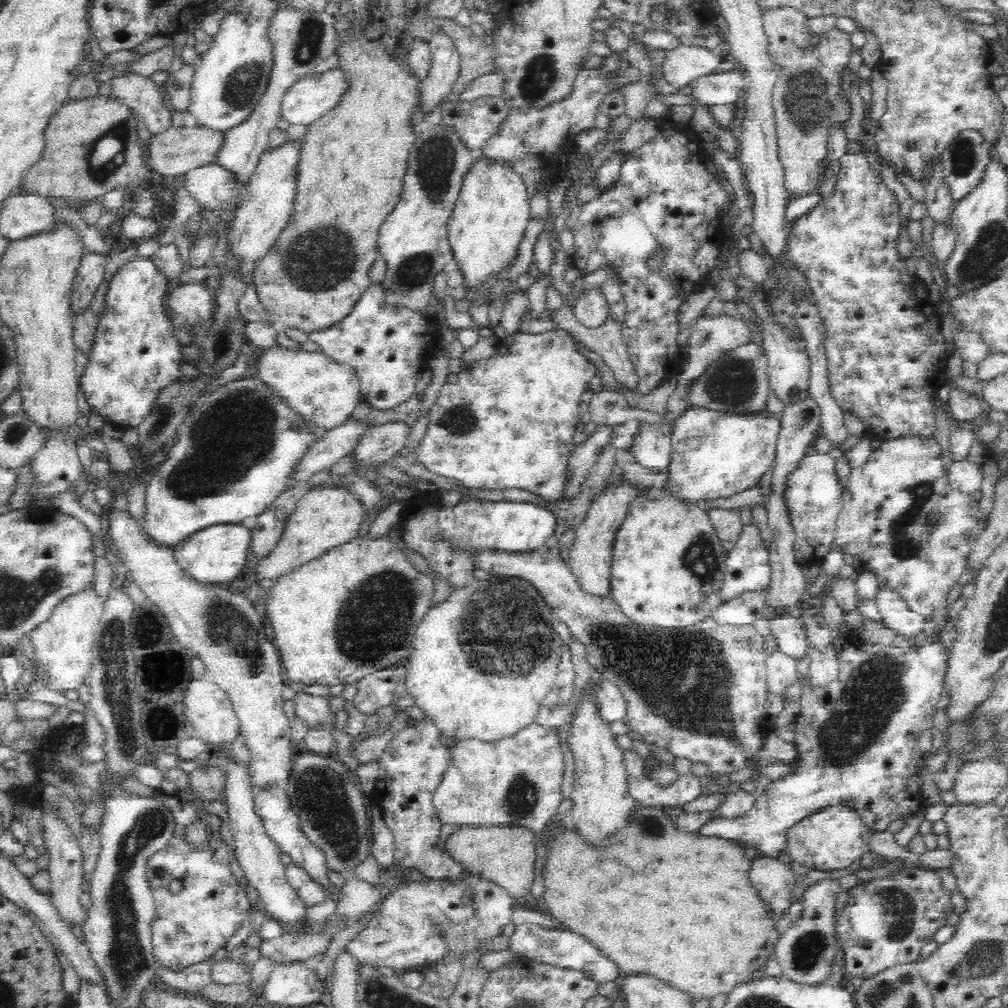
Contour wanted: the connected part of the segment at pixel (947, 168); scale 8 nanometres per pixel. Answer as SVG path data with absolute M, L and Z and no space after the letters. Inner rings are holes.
M967 130L959 132L940 153L944 175L950 183L951 195L956 202L970 194L982 182L988 164L994 159L993 152L991 142L980 131Z

